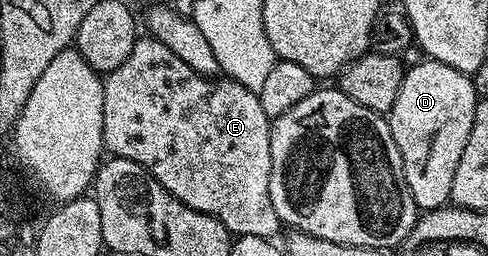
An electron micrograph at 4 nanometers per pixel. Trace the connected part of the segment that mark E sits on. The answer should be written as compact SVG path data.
M153 38L137 40L132 46L132 54L128 54L128 58L124 58L124 62L120 62L120 66L116 66L116 70L108 73L104 80L104 138L102 143L105 151L111 157L119 156L136 162L144 171L149 172L152 178L156 178L156 182L160 182L160 186L164 186L168 194L172 194L192 210L200 210L216 218L235 237L265 236L270 238L275 235L273 232L280 228L278 215L272 206L272 194L268 190L268 182L272 174L271 123L271 116L264 114L264 106L260 106L258 93L240 86L235 80L201 76L199 72L192 70L192 66L180 62L180 58L176 58L176 54L172 54L172 50L164 46L164 42Z

